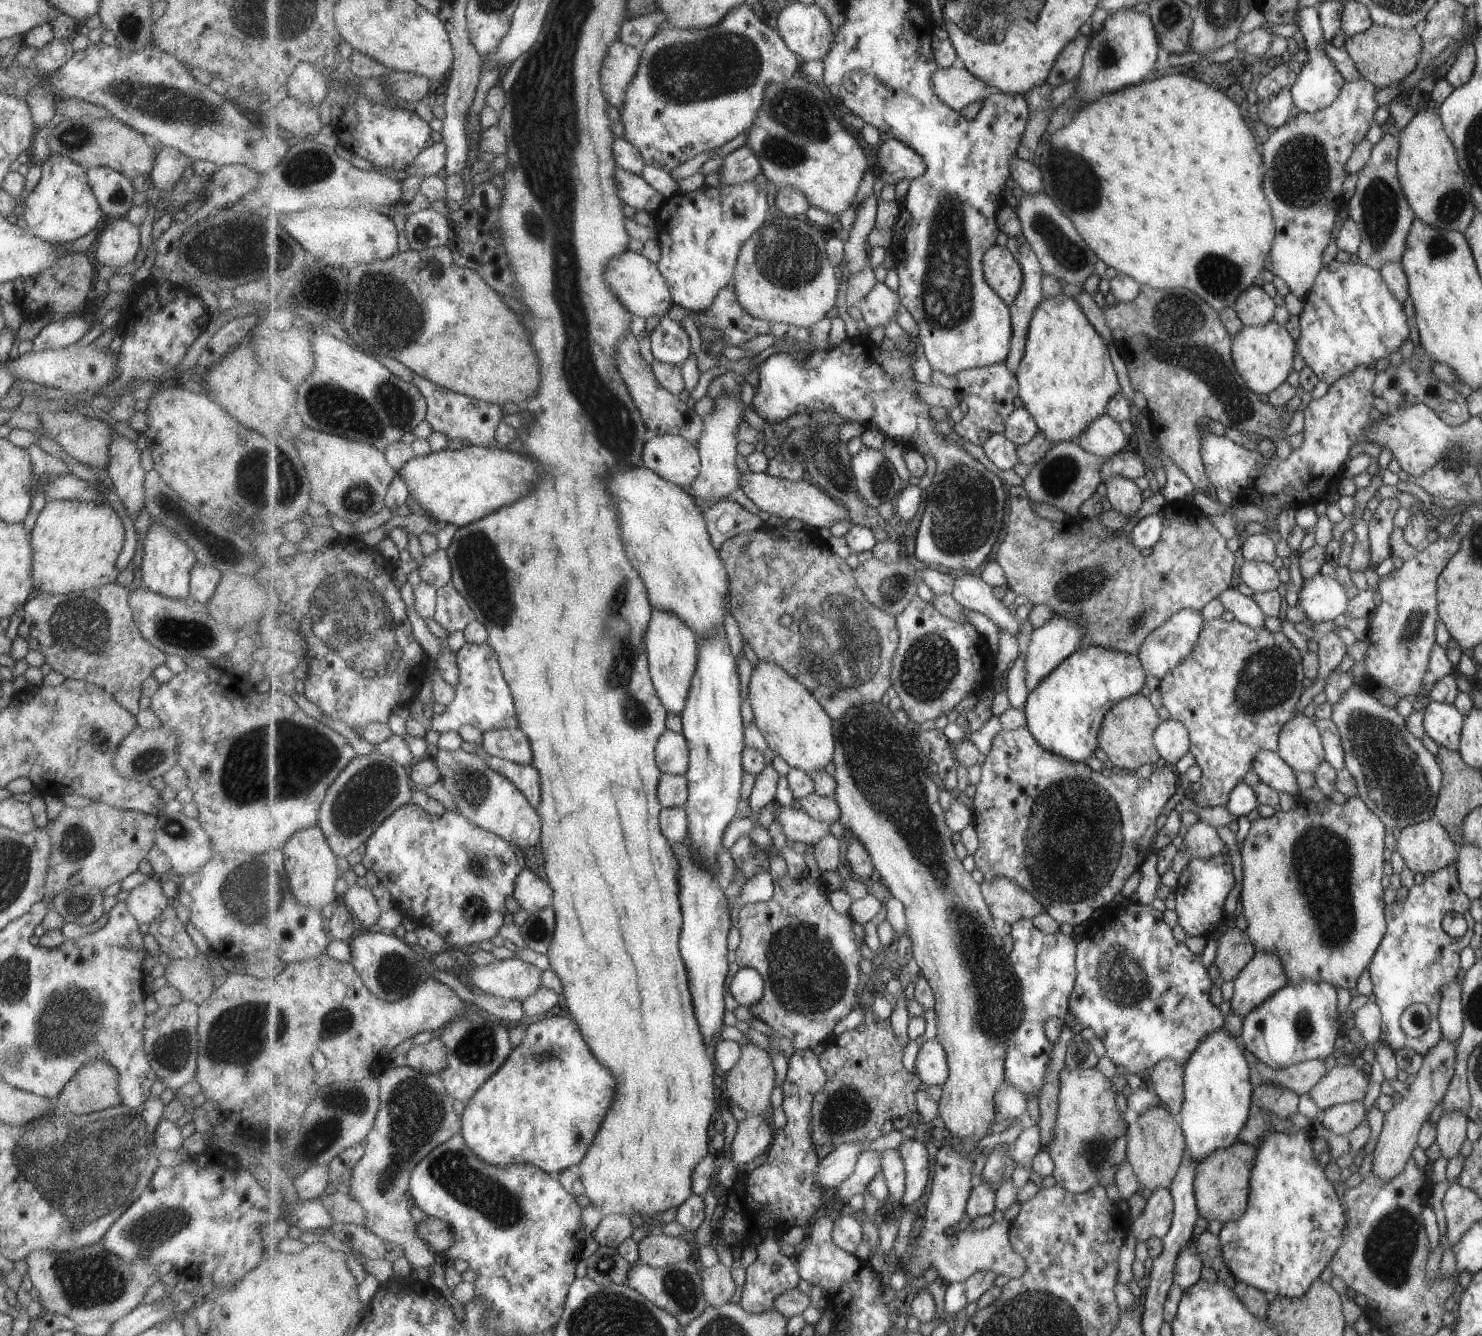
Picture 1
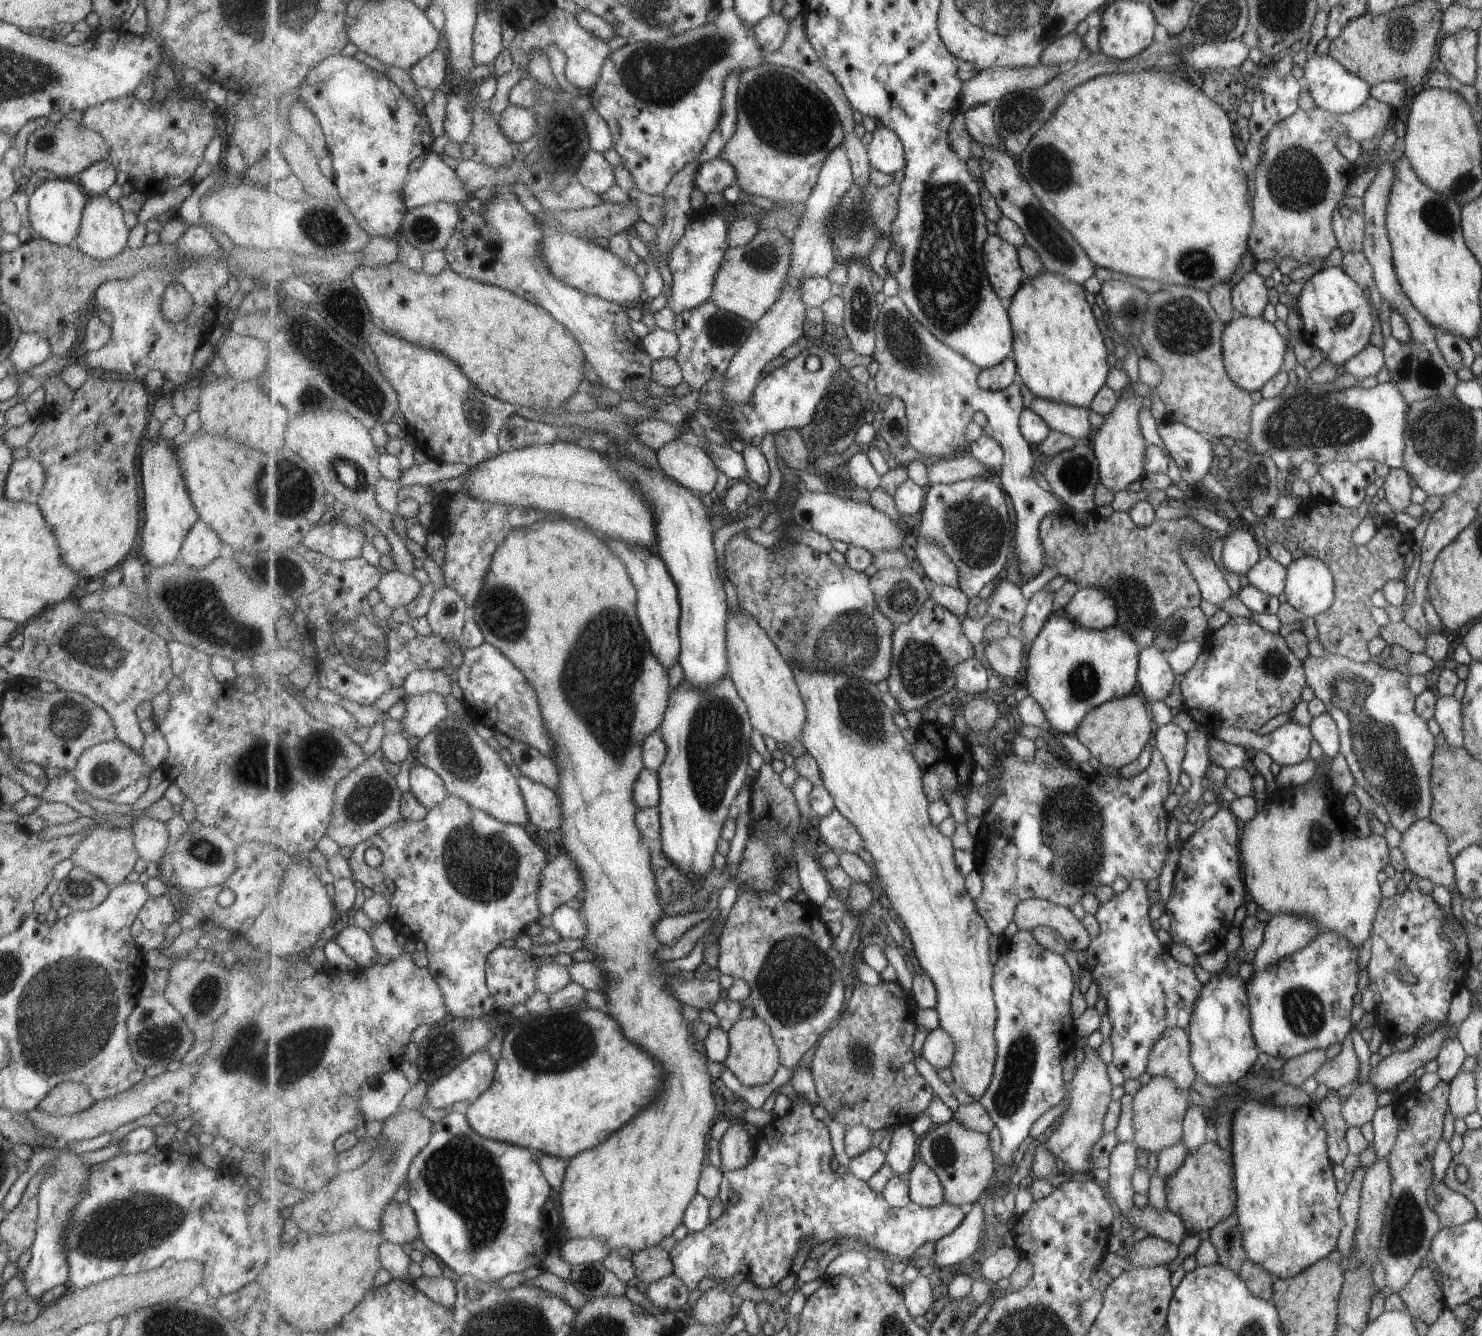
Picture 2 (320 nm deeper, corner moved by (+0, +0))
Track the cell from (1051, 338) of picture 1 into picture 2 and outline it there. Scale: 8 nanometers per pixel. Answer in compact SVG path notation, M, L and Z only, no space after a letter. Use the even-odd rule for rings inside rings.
M1045 270L1036 277L1024 281L1008 310L1014 328L1014 359L1025 386L1037 397L1088 408L1095 393L1105 384L1109 368L1105 364L1107 350L1103 346L1103 338L1097 330L1091 308L1085 302L1081 285L1064 274Z

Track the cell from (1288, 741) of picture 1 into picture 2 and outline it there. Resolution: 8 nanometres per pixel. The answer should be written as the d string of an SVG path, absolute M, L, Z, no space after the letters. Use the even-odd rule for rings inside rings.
M1291 720L1262 736L1233 727L1219 729L1213 736L1232 745L1252 748L1255 752L1262 750L1280 767L1307 759L1309 744L1313 739L1309 726L1301 726Z

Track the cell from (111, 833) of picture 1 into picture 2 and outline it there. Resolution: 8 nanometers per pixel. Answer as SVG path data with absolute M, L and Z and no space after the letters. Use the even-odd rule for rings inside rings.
M128 825L110 830L94 826L93 830L90 830L89 834L85 835L72 850L70 859L75 867L81 867L94 874L111 888L125 882L126 877L133 870L138 854L132 840L132 832Z

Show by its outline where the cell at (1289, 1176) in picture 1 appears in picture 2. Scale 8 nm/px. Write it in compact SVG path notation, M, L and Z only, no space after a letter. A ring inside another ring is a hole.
M1246 1100L1236 1106L1232 1116L1232 1141L1229 1151L1233 1158L1234 1191L1237 1195L1234 1213L1237 1215L1236 1219L1241 1229L1242 1247L1247 1255L1247 1260L1262 1266L1267 1272L1273 1273L1281 1279L1293 1276L1305 1269L1306 1266L1313 1265L1315 1261L1325 1257L1326 1254L1329 1254L1335 1248L1338 1239L1339 1214L1337 1214L1337 1206L1341 1202L1341 1196L1335 1190L1335 1180L1333 1180L1331 1162L1329 1162L1330 1155L1327 1146L1325 1146L1325 1130L1323 1130L1321 1124L1323 1122L1313 1118L1309 1104L1291 1108L1288 1106L1271 1106L1259 1101Z

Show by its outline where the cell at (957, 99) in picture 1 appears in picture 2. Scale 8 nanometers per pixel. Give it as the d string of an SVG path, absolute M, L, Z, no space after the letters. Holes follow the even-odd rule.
M1042 62L1028 67L989 67L982 70L972 81L963 83L961 112L967 112L975 105L997 103L1009 93L1037 90L1039 86L1051 82L1065 68L1047 66Z

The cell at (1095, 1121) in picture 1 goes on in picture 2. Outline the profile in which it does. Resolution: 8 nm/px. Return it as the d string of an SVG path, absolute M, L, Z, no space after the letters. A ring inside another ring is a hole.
M1096 1050L1084 1051L1083 1061L1075 1066L1068 1090L1069 1106L1061 1116L1063 1120L1044 1145L1053 1156L1063 1159L1067 1173L1084 1175L1089 1167L1089 1150L1101 1136L1103 1114L1111 1102L1111 1084L1105 1072L1105 1064L1101 1062Z

